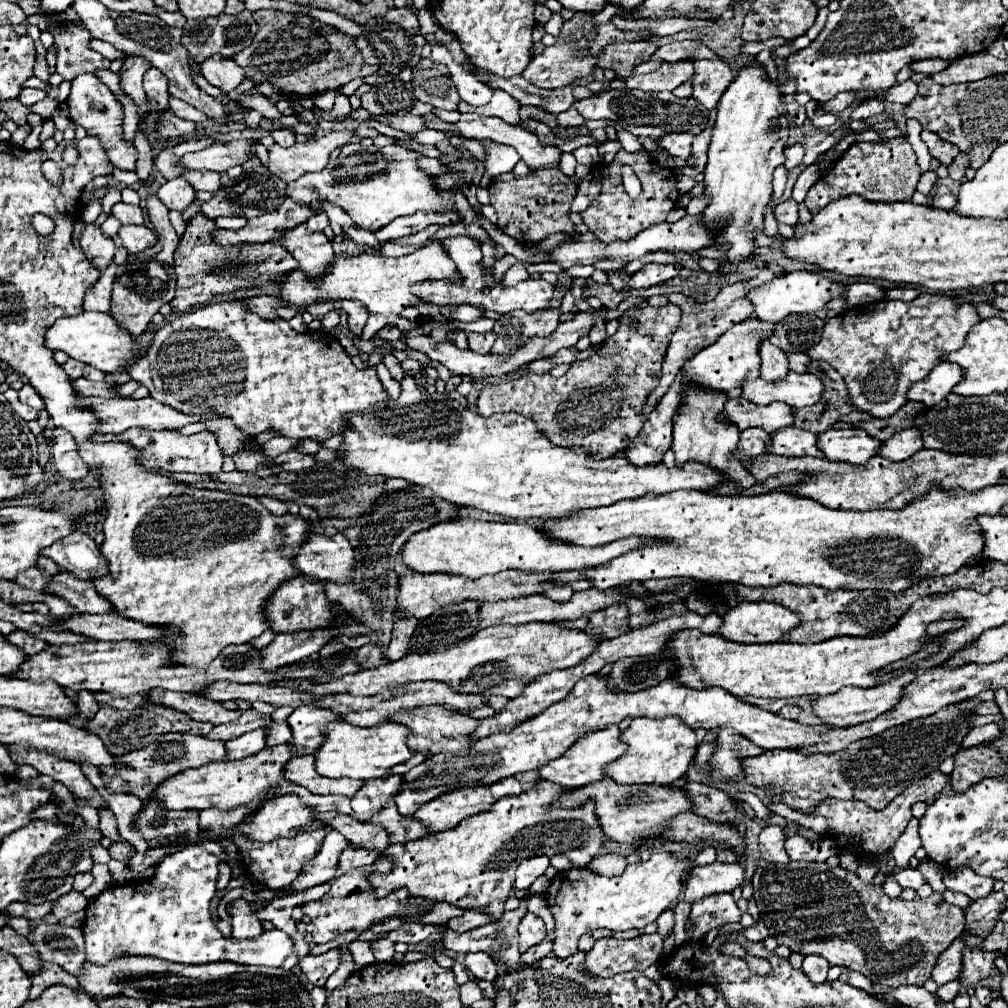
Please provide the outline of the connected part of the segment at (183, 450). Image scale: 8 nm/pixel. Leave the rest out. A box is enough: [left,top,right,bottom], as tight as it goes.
[96,429,222,475]

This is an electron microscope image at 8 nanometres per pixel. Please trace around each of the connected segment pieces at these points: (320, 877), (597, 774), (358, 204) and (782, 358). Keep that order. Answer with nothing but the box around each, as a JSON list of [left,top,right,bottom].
[[288,831,350,891],[540,725,626,789],[288,145,480,231],[760,339,790,381]]

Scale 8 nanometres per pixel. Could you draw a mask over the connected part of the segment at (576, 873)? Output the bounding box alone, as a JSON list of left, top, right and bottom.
[546,847,716,957]

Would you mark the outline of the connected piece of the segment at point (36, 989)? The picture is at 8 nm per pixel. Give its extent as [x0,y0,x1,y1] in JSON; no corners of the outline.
[30,963,78,999]

